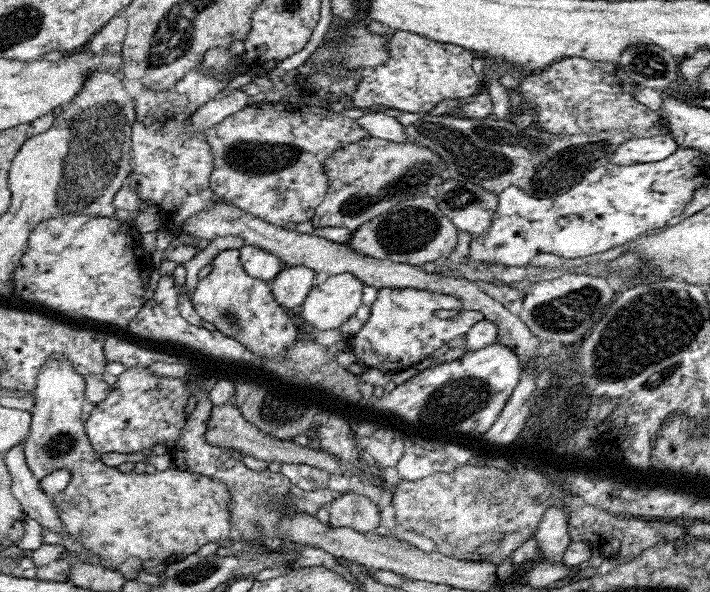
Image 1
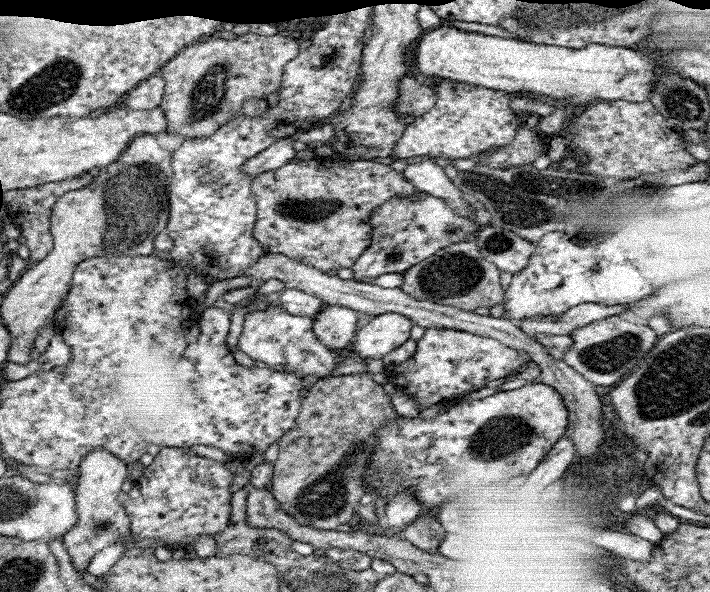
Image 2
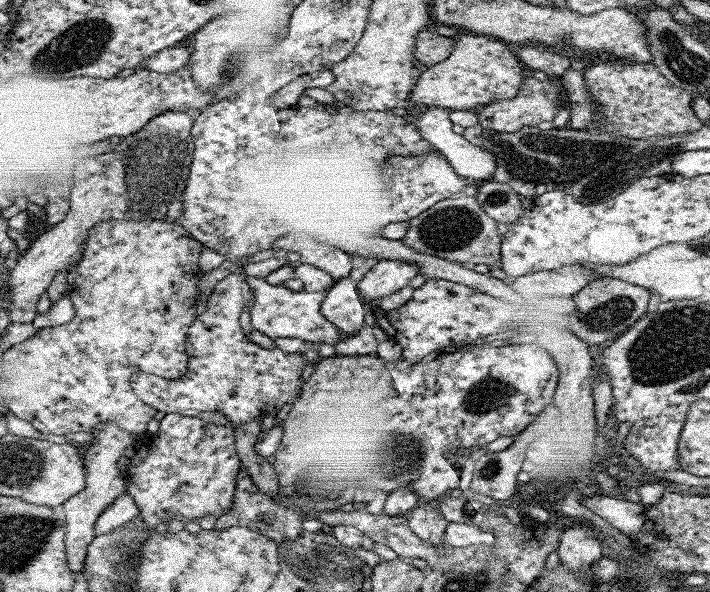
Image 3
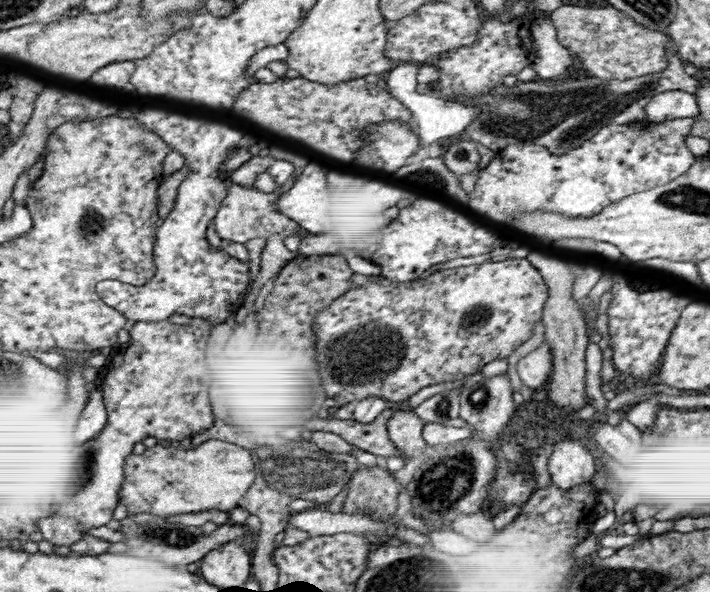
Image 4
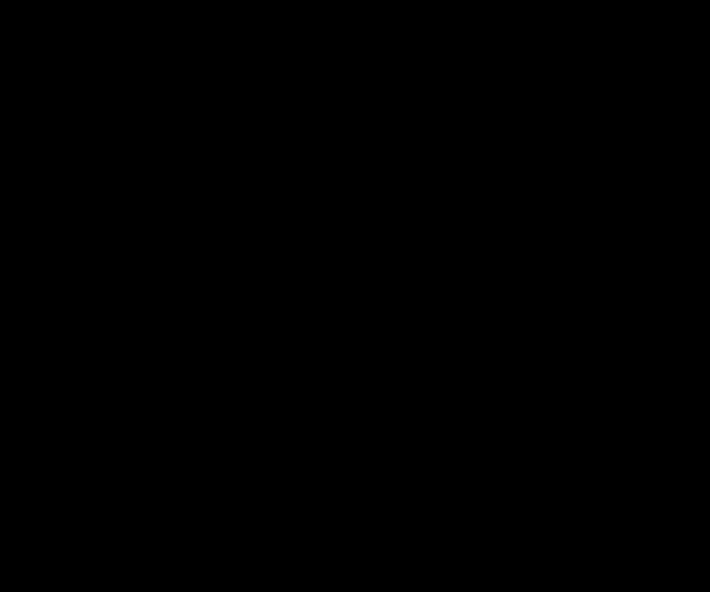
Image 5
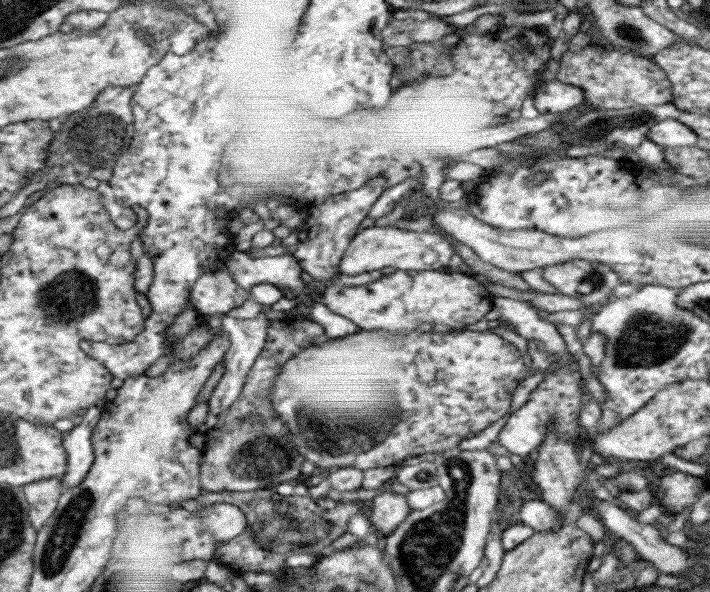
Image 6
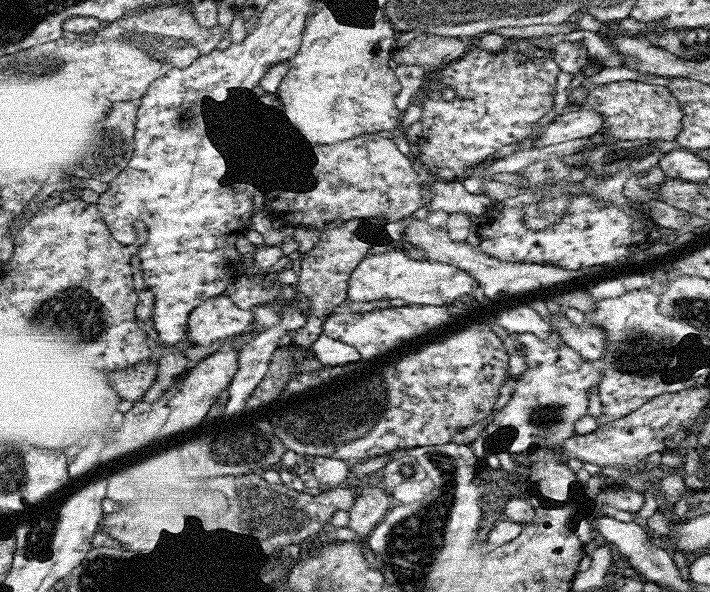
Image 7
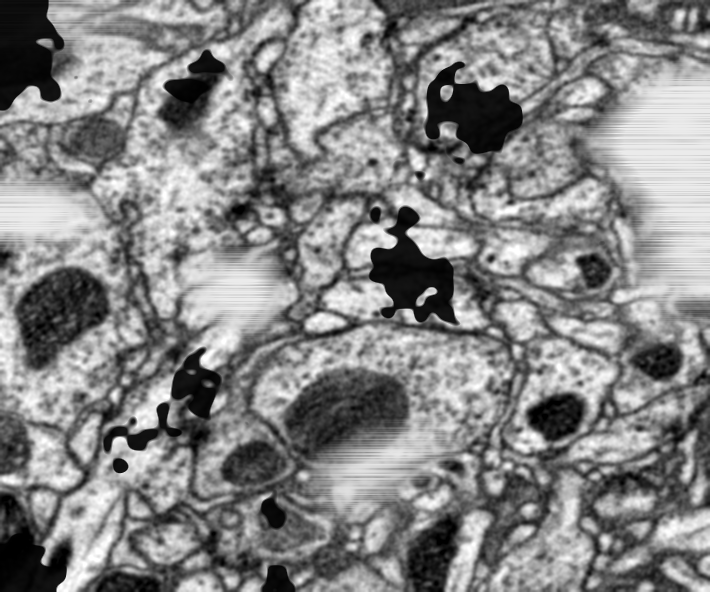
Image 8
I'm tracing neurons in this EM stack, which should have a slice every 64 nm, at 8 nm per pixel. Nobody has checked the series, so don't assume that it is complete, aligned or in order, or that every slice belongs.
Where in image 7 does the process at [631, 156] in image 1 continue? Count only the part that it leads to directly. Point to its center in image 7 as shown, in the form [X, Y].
[681, 164]

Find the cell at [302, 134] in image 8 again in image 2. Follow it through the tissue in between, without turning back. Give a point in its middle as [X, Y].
[369, 129]

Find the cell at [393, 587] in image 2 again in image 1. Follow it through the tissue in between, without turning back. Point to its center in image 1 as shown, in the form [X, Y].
[354, 511]

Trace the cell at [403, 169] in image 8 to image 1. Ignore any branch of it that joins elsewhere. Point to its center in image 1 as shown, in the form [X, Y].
[271, 158]

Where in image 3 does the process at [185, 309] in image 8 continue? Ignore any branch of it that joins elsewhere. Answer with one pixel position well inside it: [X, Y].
[278, 312]

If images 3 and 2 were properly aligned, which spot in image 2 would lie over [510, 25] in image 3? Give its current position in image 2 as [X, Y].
[499, 69]

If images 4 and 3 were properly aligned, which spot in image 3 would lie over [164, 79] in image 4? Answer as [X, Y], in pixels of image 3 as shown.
[220, 132]

